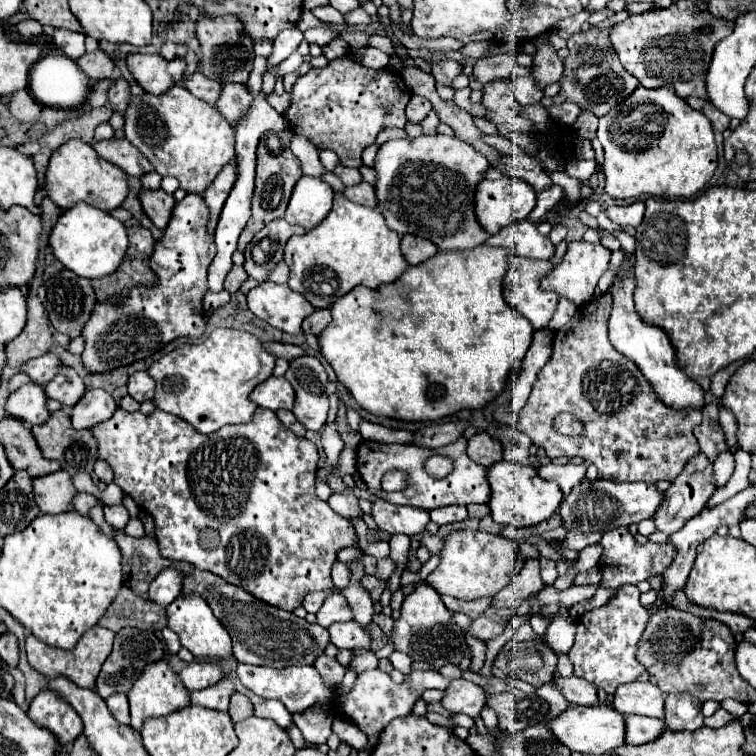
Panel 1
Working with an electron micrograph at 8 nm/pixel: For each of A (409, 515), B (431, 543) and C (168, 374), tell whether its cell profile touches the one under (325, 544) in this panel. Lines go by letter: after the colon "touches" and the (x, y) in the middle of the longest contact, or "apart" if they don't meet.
A: apart
B: apart
C: touches (202, 432)

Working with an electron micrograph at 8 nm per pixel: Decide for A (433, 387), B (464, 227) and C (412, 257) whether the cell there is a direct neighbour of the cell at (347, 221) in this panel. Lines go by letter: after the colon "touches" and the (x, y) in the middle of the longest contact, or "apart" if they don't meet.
A: touches (368, 287)
B: touches (386, 224)
C: touches (401, 251)

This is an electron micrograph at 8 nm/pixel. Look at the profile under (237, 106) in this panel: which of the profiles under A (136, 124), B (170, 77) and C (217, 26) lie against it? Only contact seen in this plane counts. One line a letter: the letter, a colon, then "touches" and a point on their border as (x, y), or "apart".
A: touches (223, 117)
B: apart
C: touches (234, 83)

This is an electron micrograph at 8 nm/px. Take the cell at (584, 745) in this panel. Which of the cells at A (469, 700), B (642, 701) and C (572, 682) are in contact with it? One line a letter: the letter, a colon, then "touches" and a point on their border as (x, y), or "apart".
A: apart
B: touches (618, 711)
C: touches (587, 705)

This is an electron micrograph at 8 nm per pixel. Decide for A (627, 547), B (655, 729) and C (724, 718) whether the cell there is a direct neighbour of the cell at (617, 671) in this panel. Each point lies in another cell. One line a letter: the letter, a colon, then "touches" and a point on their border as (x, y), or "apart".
A: touches (625, 584)
B: apart
C: apart

